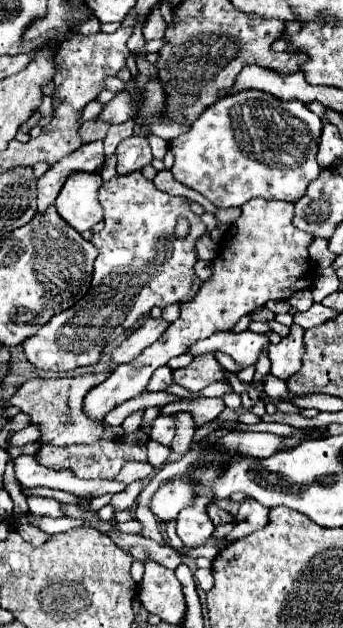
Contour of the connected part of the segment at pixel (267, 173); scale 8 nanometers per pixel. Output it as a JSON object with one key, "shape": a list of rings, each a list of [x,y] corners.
{"shape":[[[241,90],[215,102],[193,122],[189,134],[169,142],[169,150],[175,154],[171,168],[173,176],[185,186],[203,194],[217,208],[243,206],[251,198],[269,198],[281,202],[299,202],[307,194],[309,182],[319,178],[319,164],[315,160],[319,150],[323,122],[303,102],[279,100],[263,90]]]}

